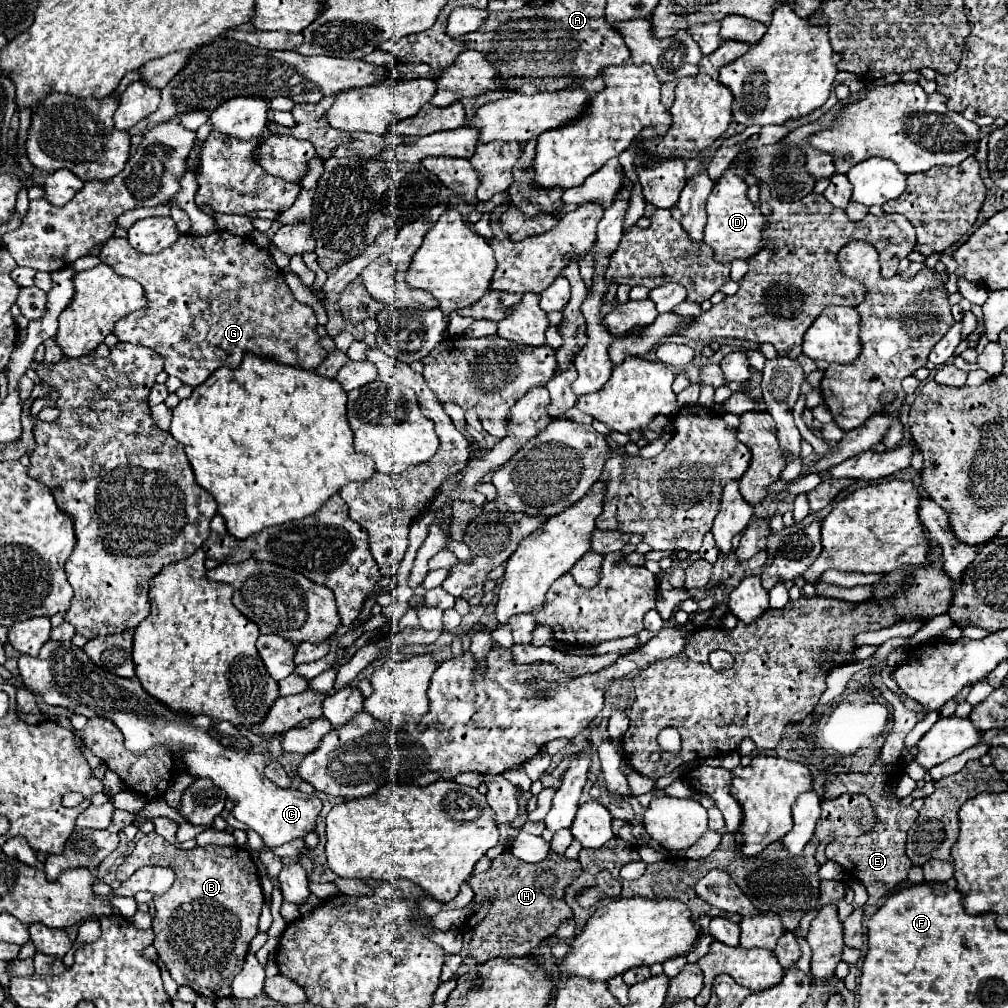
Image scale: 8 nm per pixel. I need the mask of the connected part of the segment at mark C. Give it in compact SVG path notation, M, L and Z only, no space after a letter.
M48 640L38 656L22 654L18 658L18 670L24 686L40 696L48 706L64 706L72 712L84 714L86 718L110 718L122 730L128 750L142 754L150 746L162 744L172 752L180 752L192 776L212 778L228 798L236 800L232 816L260 834L268 848L304 838L308 832L316 830L318 810L322 808L320 798L314 794L302 794L294 788L284 790L274 786L264 776L264 756L246 752L248 740L238 732L238 728L230 726L230 722L214 722L208 716L174 714L170 708L148 696L138 678L126 680L106 674L72 642Z

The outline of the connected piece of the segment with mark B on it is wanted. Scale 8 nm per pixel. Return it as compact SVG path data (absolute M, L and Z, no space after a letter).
M156 832L144 834L130 856L118 866L116 878L118 880L128 880L138 868L142 866L168 866L176 874L174 886L154 898L154 946L158 950L158 956L166 964L170 976L176 980L178 986L190 986L194 992L200 996L206 996L210 1000L222 1000L232 996L232 980L236 974L240 974L244 956L248 952L250 940L258 934L258 918L262 912L264 904L264 894L258 882L258 870L256 864L252 862L250 854L244 848L216 848L216 852L206 850L206 848L192 848L192 850L182 850L172 844L168 844L162 836Z

